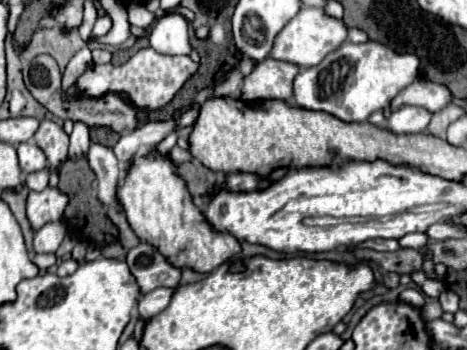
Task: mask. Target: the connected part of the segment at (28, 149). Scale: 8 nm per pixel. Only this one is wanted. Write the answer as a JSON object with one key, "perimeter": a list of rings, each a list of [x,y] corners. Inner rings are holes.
{"perimeter":[[[22,142],[18,146],[18,162],[20,162],[20,170],[24,174],[42,170],[42,168],[48,166],[46,156],[42,156],[42,150],[34,142]]]}

